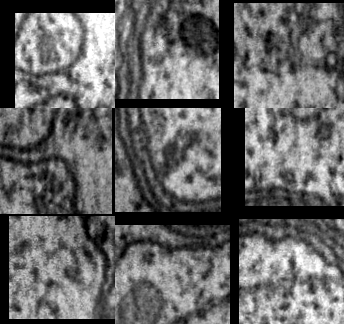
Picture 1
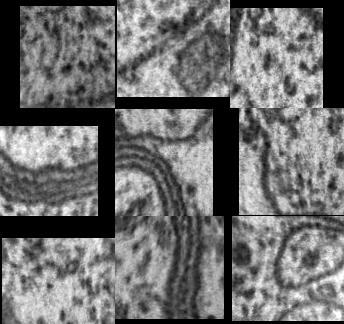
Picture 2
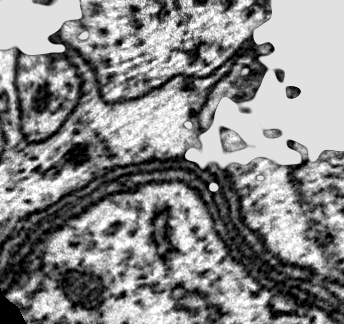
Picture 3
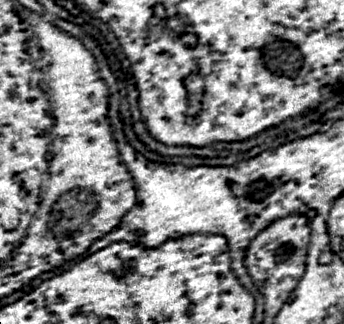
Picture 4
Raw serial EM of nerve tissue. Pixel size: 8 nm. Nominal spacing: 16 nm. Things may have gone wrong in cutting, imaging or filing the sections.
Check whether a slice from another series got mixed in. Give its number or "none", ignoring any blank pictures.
none

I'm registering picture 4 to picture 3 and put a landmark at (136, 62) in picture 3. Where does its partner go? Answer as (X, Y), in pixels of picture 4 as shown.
(192, 273)

